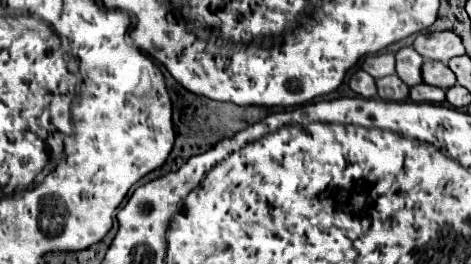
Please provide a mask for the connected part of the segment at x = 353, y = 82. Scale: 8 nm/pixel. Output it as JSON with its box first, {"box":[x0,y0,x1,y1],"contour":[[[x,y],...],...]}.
{"box":[348,69,376,97],"contour":[[[358,69],[358,71],[350,77],[348,87],[350,87],[356,95],[360,95],[360,97],[376,97],[374,79],[372,79],[368,73],[364,73],[362,69]]]}

